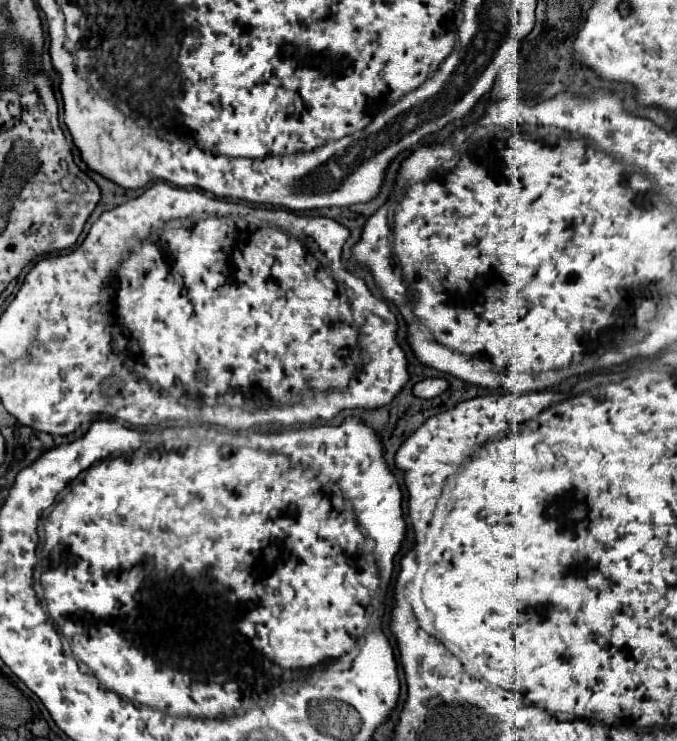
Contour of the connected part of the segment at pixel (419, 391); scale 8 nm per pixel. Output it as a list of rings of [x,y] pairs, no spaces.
[[[428,377],[428,379],[414,385],[414,395],[432,399],[432,397],[438,397],[440,393],[448,391],[448,387],[450,387],[450,383],[442,377]]]

